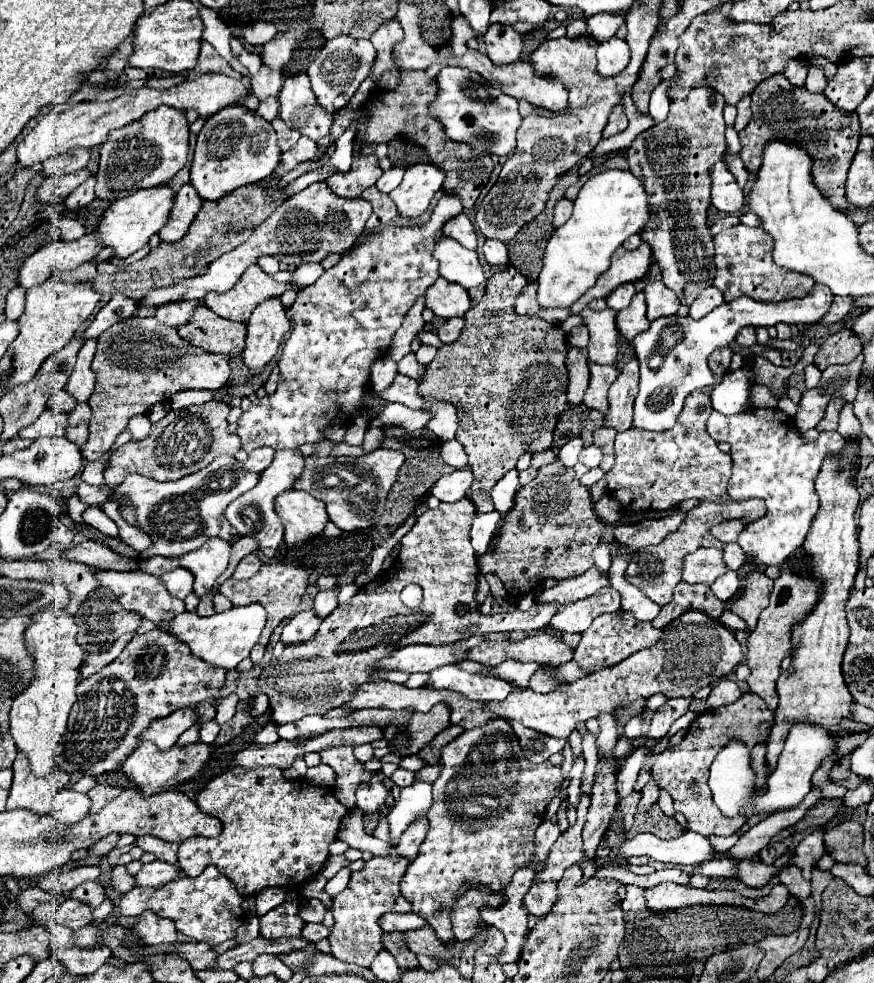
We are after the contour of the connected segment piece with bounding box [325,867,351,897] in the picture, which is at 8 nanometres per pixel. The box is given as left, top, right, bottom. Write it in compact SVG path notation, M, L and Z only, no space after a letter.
M343 867L343 869L333 877L333 879L327 881L327 885L325 885L325 893L327 893L329 897L339 895L339 893L347 887L347 883L349 883L349 875L351 875L349 867Z

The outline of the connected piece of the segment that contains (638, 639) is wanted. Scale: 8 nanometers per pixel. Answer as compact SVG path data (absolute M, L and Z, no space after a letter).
M623 609L614 613L605 613L597 617L591 623L591 627L581 635L581 641L575 647L573 661L585 672L599 671L621 663L623 659L641 651L643 647L645 649L653 647L661 635L663 635L661 629L655 629L649 621L637 621L631 613Z

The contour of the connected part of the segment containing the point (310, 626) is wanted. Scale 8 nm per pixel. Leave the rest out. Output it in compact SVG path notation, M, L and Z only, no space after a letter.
M313 609L299 611L299 613L283 627L281 643L283 643L283 645L305 643L305 641L309 641L309 639L317 633L319 625L321 625L321 621L319 621L317 615L313 613Z

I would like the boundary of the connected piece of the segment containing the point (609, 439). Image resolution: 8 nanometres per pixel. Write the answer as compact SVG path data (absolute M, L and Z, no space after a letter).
M599 427L593 431L593 445L597 445L599 449L603 449L603 461L601 461L601 469L609 471L613 467L613 439L615 439L617 431L611 427Z

